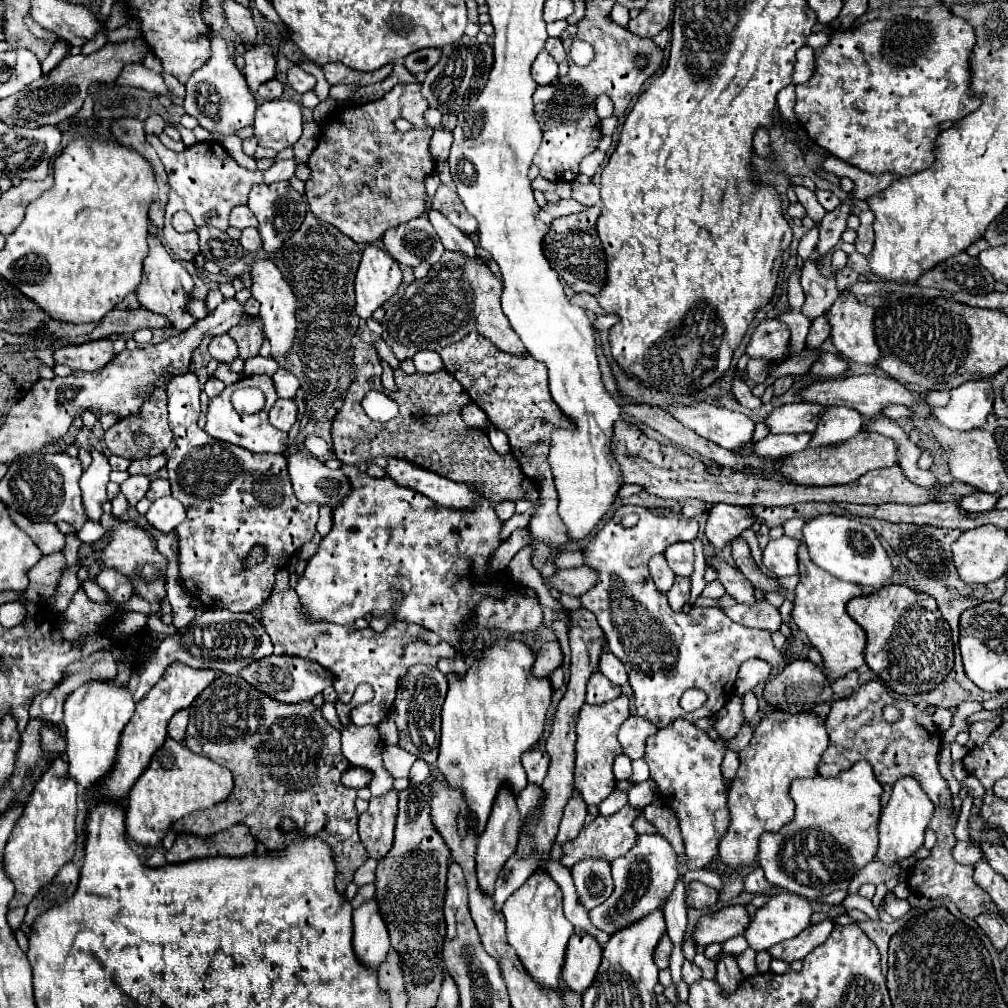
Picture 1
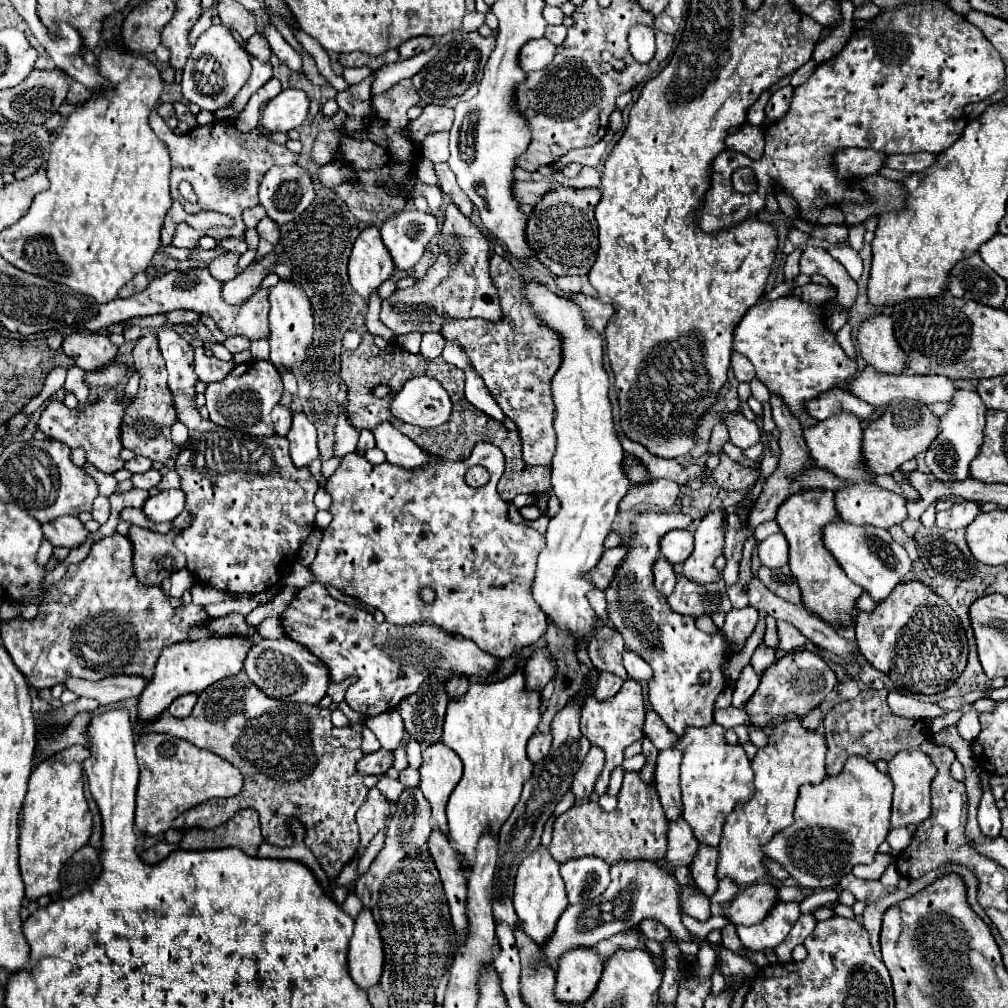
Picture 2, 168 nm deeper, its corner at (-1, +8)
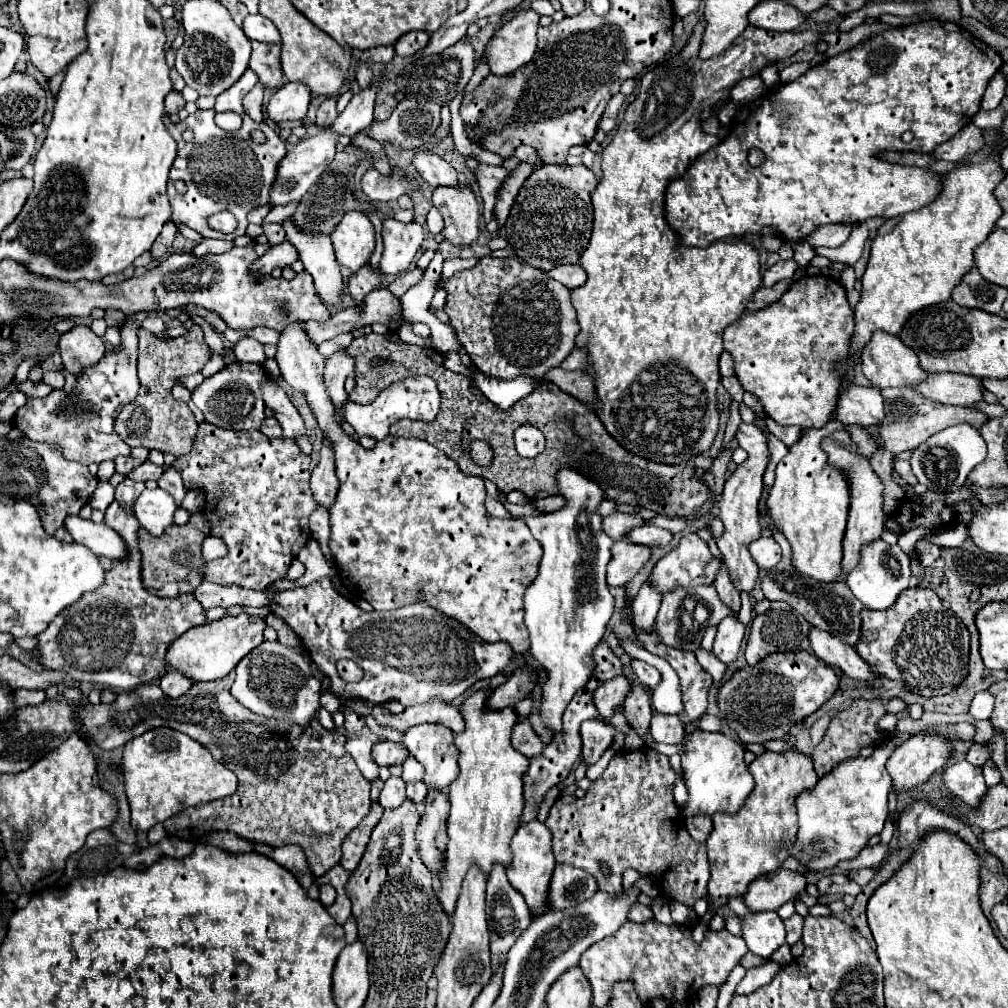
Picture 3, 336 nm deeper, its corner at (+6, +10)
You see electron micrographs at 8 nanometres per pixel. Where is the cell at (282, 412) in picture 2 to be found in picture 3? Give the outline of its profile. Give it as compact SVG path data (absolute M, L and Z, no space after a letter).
M265 418L265 422L263 422L263 426L261 426L261 432L265 434L265 436L269 436L269 438L279 438L279 436L283 436L283 432L281 432L281 426L279 426L279 422L277 422L277 418Z

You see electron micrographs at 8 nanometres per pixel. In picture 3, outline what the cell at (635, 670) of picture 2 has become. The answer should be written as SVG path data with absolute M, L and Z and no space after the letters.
M631 660L631 668L633 668L633 674L637 676L637 680L645 688L655 688L659 684L659 680L661 680L661 674L653 666L649 666L649 664L641 662L641 660Z

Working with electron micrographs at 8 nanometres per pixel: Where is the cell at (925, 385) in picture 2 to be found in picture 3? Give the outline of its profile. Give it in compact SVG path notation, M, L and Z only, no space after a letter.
M953 372L929 374L927 380L923 380L923 384L911 388L935 402L959 404L959 406L971 406L973 402L979 402L983 390L979 378Z

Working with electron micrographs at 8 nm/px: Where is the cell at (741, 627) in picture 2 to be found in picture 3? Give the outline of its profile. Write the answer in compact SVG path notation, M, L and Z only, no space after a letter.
M733 616L723 618L723 622L717 626L717 636L713 642L715 656L725 664L731 664L733 660L737 660L743 636L745 636L745 624L743 622L739 622Z

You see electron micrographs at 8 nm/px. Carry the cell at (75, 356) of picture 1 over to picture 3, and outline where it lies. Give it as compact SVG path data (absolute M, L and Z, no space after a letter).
M75 326L59 340L63 370L79 376L87 366L95 366L105 356L105 342L87 326Z

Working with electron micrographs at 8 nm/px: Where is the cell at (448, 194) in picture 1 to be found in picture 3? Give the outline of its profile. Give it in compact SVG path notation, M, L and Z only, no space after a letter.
M417 152L413 158L413 164L415 164L417 172L423 176L423 180L433 188L459 186L455 168L447 160L443 160L441 156L437 156L433 152Z

